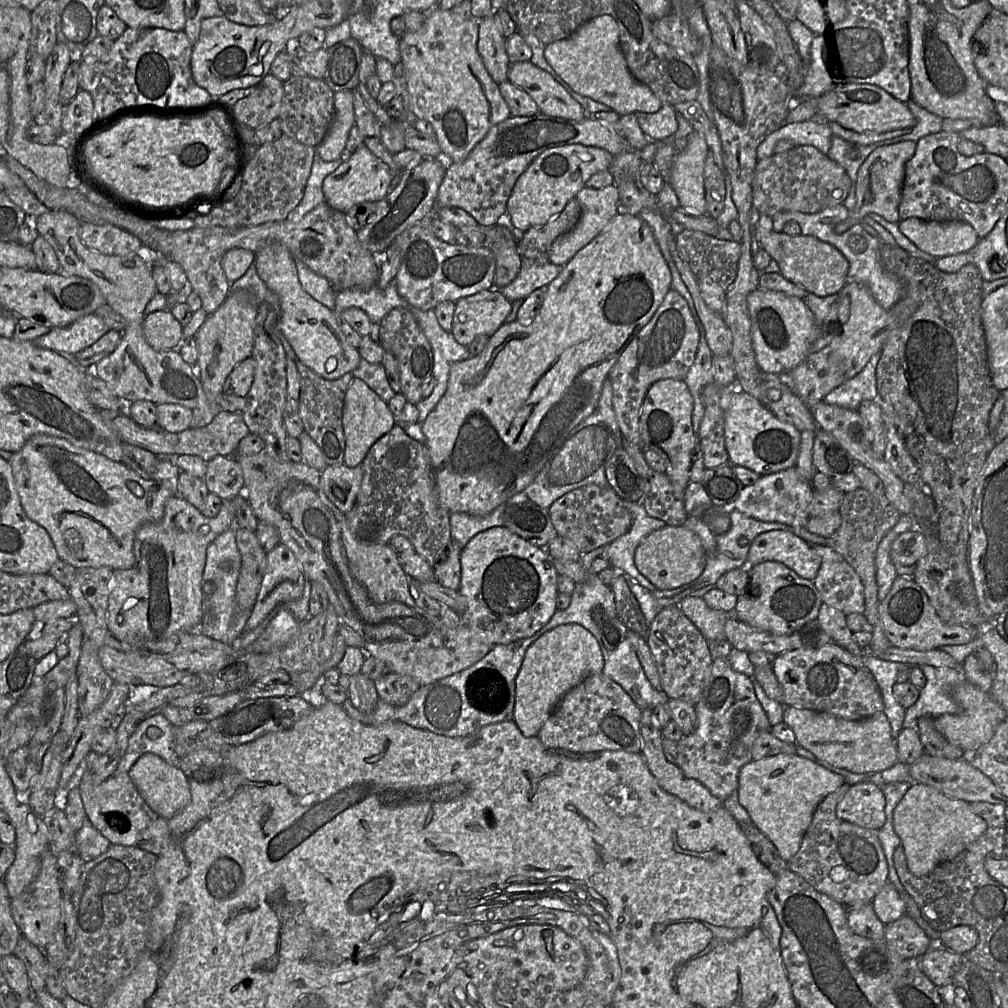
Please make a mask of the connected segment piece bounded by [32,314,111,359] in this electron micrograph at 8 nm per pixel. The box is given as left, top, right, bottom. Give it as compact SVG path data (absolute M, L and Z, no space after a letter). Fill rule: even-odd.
M90 314L83 316L64 328L51 328L50 331L32 341L44 349L58 352L66 359L72 359L77 352L91 346L111 330L101 318Z

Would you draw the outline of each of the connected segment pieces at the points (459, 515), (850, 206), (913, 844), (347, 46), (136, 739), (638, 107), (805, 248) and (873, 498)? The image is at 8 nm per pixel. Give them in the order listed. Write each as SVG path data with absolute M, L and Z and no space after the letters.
M523 490L485 515L471 515L463 512L450 513L452 540L464 547L479 532L496 526L504 526L504 513L508 506L527 501L529 501L528 496Z
M832 135L828 157L843 167L851 180L850 191L842 203L850 212L854 209L856 203L855 189L858 169L867 159L867 156L881 145L884 145L884 143L859 145Z
M910 783L893 812L893 827L904 848L909 871L923 877L984 834L987 823L973 812L971 803L950 798L929 785Z
M354 38L328 49L327 69L321 79L333 92L357 88L363 51L361 44Z
M160 712L144 719L128 740L124 756L113 775L128 774L134 763L145 753L152 753L180 768L181 758L174 751L176 727Z
M600 15L583 23L569 37L546 45L544 56L554 71L578 94L608 106L620 116L655 113L662 102L630 72L619 45L619 27L611 15Z
M772 230L764 236L756 236L756 240L776 261L780 274L807 293L826 297L839 293L846 284L848 261L835 247L814 236L787 235Z
M862 487L844 494L838 512L841 525L825 545L839 553L855 570L864 588L864 617L872 627L872 640L867 648L872 655L880 655L892 646L887 639L879 616L878 587L876 582L875 556L879 543L886 533L898 522L901 513L893 506L885 495L876 495Z

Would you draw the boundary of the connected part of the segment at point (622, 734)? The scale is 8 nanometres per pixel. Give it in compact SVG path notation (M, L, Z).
M602 673L594 674L563 696L542 725L537 737L546 747L575 753L605 750L640 753L642 711L618 683Z

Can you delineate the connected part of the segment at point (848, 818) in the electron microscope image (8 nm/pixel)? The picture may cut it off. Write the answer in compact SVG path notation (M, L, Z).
M860 782L851 785L836 806L839 819L862 828L878 831L885 823L885 797L880 786L872 782Z

